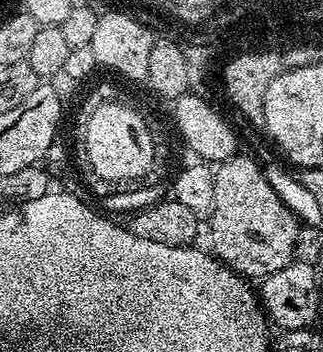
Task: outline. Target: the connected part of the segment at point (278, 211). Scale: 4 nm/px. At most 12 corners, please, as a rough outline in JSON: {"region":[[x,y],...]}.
{"region":[[236,154],[214,165],[210,251],[244,278],[296,259],[301,223]]}

